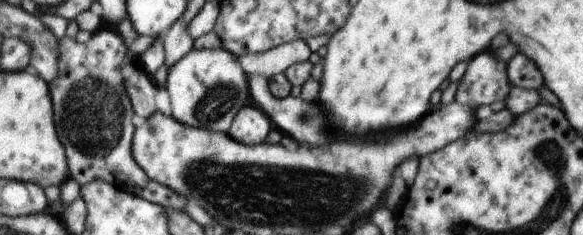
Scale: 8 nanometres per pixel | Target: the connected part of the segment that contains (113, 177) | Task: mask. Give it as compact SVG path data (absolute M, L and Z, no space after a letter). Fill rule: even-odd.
M97 30L87 44L79 44L77 40L66 36L61 39L58 64L60 71L57 80L51 84L51 94L55 98L55 124L59 124L59 136L63 136L63 144L67 144L70 175L81 187L101 180L113 184L123 192L185 212L189 198L165 184L150 180L145 170L135 161L132 148L137 125L131 124L133 104L124 84L129 67L121 68L127 47L117 30ZM117 92L125 92L127 112L123 112L123 124L121 96Z

